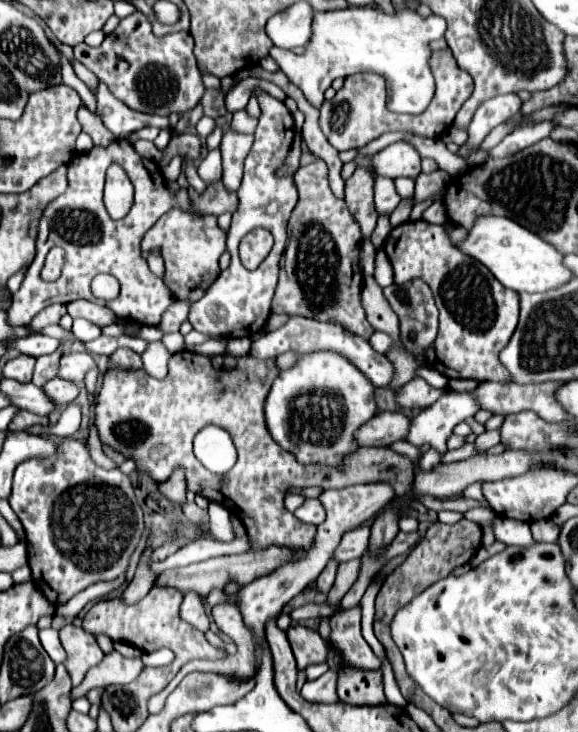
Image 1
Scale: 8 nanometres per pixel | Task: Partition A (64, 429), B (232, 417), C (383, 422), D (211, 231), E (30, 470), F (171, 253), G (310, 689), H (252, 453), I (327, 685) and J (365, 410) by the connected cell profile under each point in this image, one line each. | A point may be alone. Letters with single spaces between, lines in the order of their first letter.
A
B H
C
D F
E
G I
J

